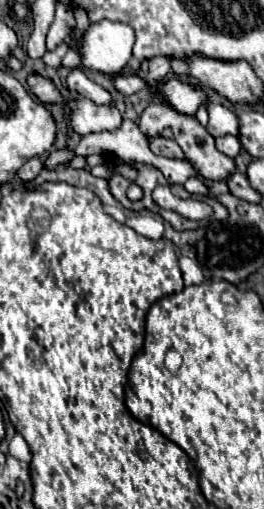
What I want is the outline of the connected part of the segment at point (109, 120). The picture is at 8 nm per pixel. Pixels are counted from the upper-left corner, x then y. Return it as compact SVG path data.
M77 98L69 104L75 110L71 126L81 136L91 132L117 130L121 126L121 112L115 106L99 106L87 98Z

